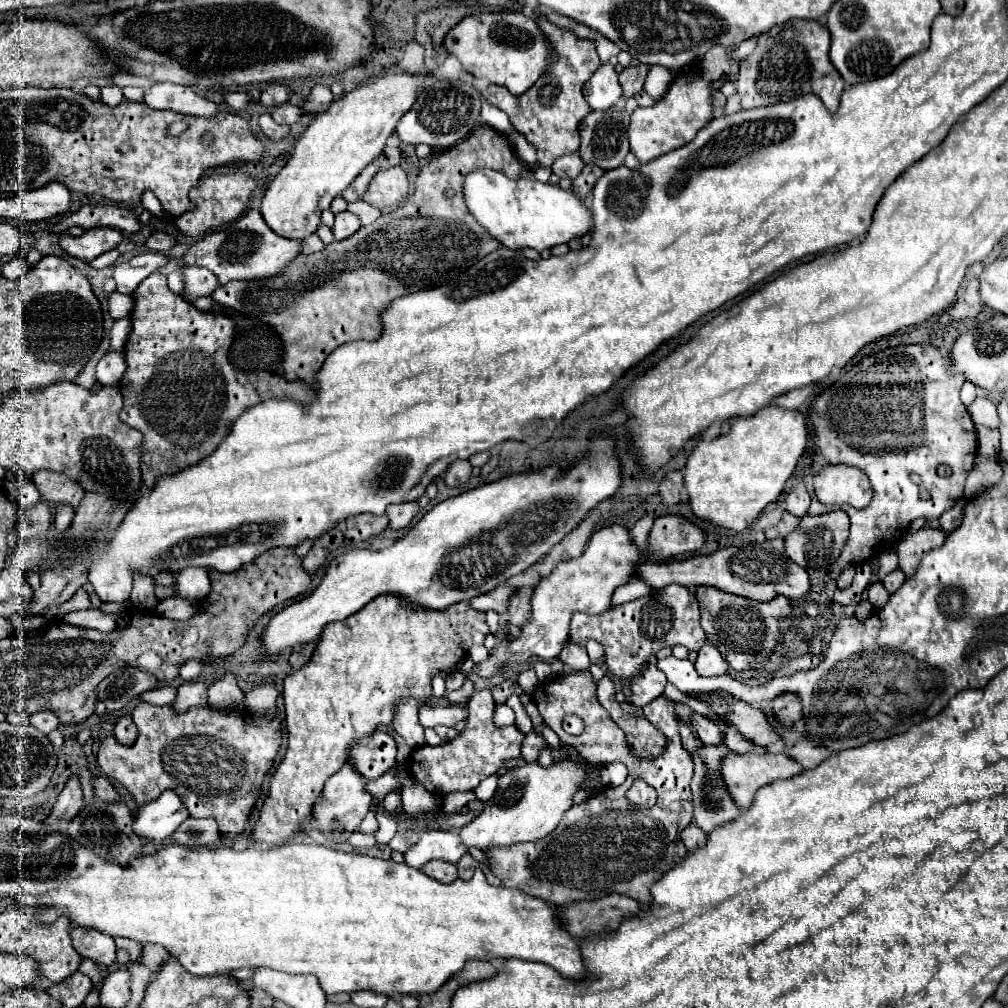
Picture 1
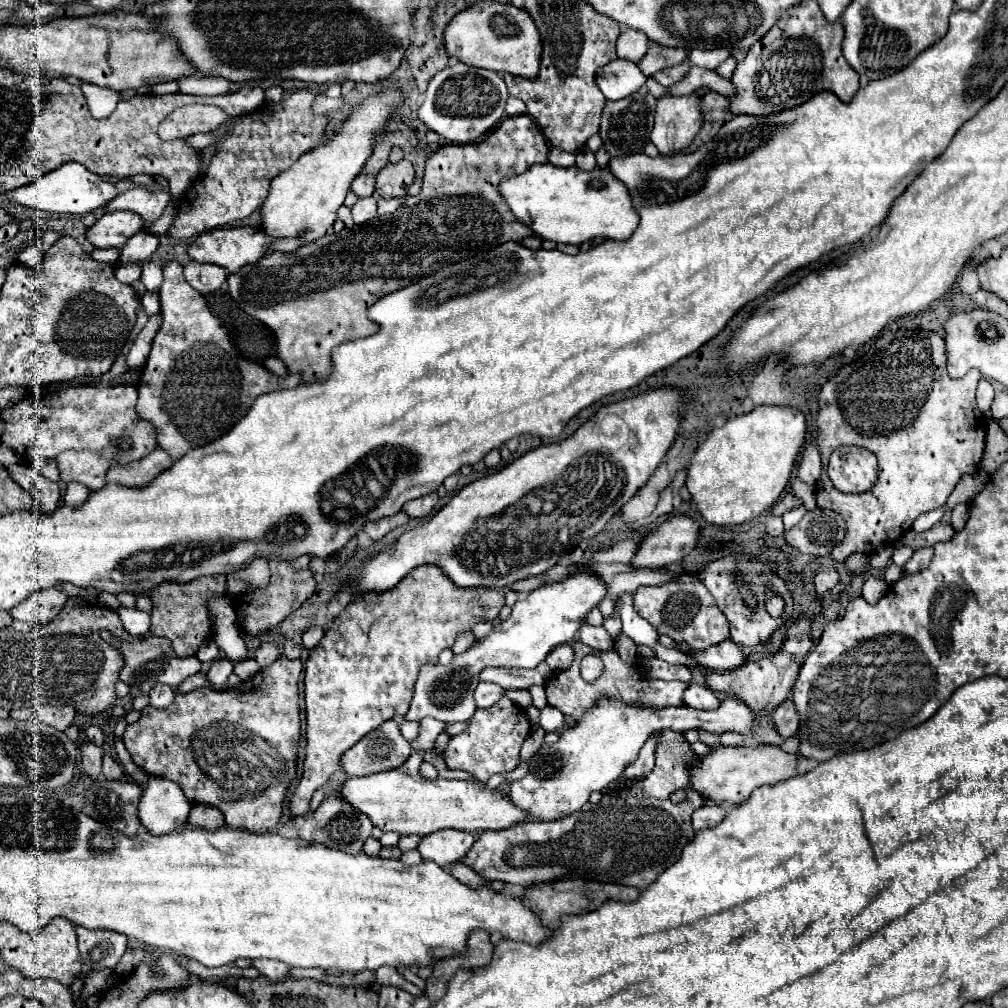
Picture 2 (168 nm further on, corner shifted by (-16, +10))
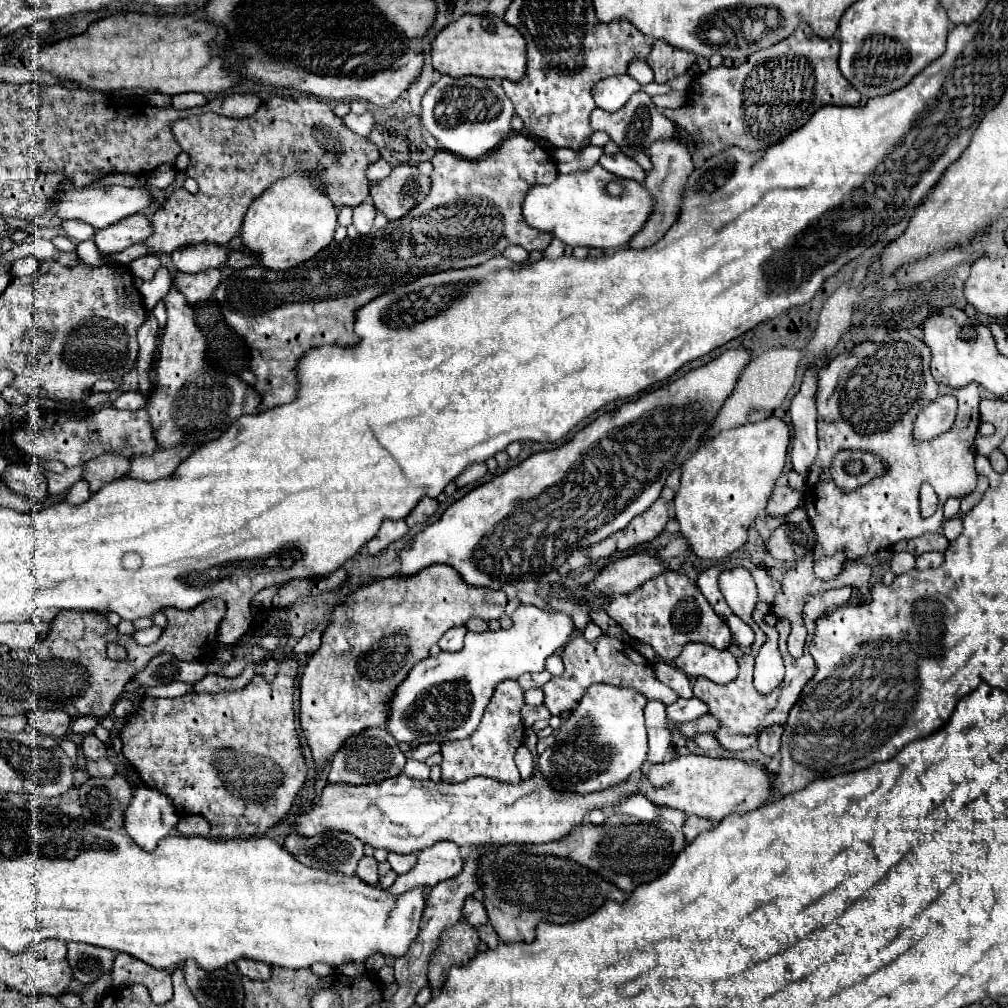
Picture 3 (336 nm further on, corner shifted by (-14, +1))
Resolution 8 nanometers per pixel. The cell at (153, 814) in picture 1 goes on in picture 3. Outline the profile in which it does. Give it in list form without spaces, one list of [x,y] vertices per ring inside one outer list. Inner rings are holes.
[[[138,787],[130,805],[124,809],[124,829],[134,843],[146,851],[154,851],[158,841],[174,831],[178,813],[170,799],[150,787]]]

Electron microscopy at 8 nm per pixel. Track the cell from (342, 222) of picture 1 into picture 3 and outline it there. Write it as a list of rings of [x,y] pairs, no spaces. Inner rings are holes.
[[[362,203],[354,209],[354,227],[366,235],[370,229],[372,229],[372,223],[374,223],[374,217],[376,217],[376,209],[372,203]]]

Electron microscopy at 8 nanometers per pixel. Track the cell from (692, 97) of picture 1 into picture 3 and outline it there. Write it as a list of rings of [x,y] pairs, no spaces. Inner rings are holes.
[[[676,139],[654,141],[650,145],[650,161],[652,161],[652,169],[646,175],[644,185],[654,195],[654,213],[650,215],[644,229],[630,239],[630,243],[628,243],[630,249],[644,249],[648,245],[656,245],[656,241],[660,241],[666,235],[670,225],[674,225],[678,221],[682,195],[684,195],[684,185],[686,185],[690,173],[694,171],[694,163],[692,163],[692,157],[688,153],[688,147],[680,141],[676,141]]]

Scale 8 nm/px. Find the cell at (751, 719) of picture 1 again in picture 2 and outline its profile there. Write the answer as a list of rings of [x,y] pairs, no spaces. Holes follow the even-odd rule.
[[[734,696],[726,698],[718,710],[694,710],[694,708],[666,708],[666,710],[650,710],[640,706],[630,706],[616,700],[600,700],[596,708],[592,708],[580,722],[560,734],[556,744],[542,744],[540,750],[530,758],[528,772],[522,780],[514,780],[510,784],[510,800],[518,804],[520,810],[528,814],[530,820],[536,822],[552,822],[566,816],[572,816],[580,810],[588,796],[594,790],[604,790],[610,782],[622,776],[624,768],[636,760],[640,748],[648,736],[672,728],[676,732],[686,732],[690,728],[710,730],[716,734],[722,732],[740,732],[754,734],[756,716],[742,700]]]

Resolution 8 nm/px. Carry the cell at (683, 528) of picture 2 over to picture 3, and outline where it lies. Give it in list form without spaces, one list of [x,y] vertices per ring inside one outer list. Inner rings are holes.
[[[640,553],[640,555],[628,555],[618,561],[608,563],[600,575],[590,581],[590,589],[594,593],[602,593],[606,597],[614,597],[620,593],[632,593],[648,579],[654,579],[656,575],[664,573],[666,567],[662,565],[662,559],[654,553]]]

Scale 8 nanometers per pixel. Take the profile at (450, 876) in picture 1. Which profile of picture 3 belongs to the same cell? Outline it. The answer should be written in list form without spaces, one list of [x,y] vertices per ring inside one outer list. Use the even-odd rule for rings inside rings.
[[[468,897],[464,907],[462,907],[462,917],[466,923],[474,925],[474,927],[480,927],[480,925],[486,925],[488,923],[488,915],[486,915],[486,909],[480,901],[476,901],[474,897]]]

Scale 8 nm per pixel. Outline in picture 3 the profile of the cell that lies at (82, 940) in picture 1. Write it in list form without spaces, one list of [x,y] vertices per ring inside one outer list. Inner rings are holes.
[[[66,943],[66,959],[70,963],[72,975],[78,983],[96,981],[100,975],[112,969],[114,951],[86,945],[86,943]]]

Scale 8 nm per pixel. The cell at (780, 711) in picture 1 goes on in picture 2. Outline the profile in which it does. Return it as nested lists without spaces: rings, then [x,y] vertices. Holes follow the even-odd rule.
[[[788,698],[784,704],[780,704],[780,708],[774,710],[774,714],[772,714],[772,722],[776,724],[776,728],[778,728],[778,732],[782,734],[782,738],[790,738],[790,736],[796,734],[800,716],[798,716],[796,706],[792,704],[790,698]]]

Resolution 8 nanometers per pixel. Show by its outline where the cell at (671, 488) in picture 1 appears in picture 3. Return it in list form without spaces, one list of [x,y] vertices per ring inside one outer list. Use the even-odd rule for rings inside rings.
[[[664,487],[658,501],[654,501],[654,505],[650,509],[646,509],[646,513],[634,517],[634,521],[630,521],[630,525],[626,529],[620,529],[618,533],[606,537],[606,541],[592,545],[590,553],[586,549],[586,555],[592,561],[598,561],[598,559],[610,557],[614,553],[622,553],[632,547],[638,547],[642,543],[652,541],[666,527],[666,523],[672,515],[672,501],[674,501],[674,491]]]

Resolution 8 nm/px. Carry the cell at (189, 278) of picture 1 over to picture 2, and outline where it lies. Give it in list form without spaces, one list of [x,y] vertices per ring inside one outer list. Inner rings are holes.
[[[190,262],[184,266],[184,276],[190,282],[190,286],[196,288],[200,294],[212,294],[226,282],[228,272],[224,272],[224,268],[216,264]]]

